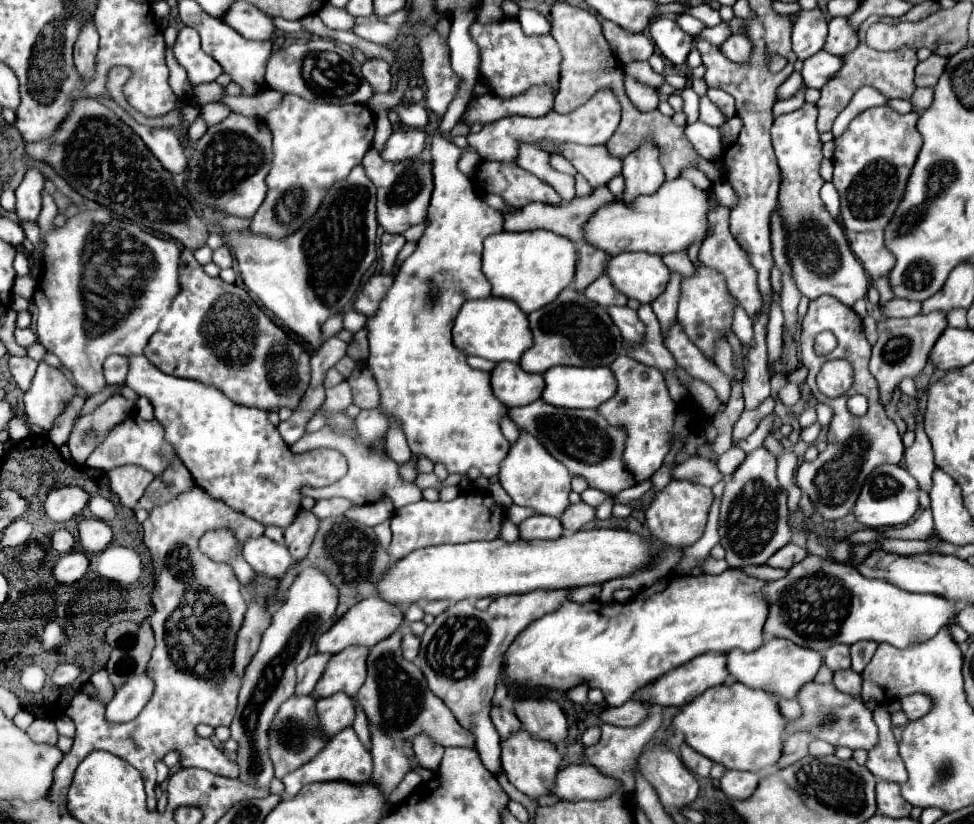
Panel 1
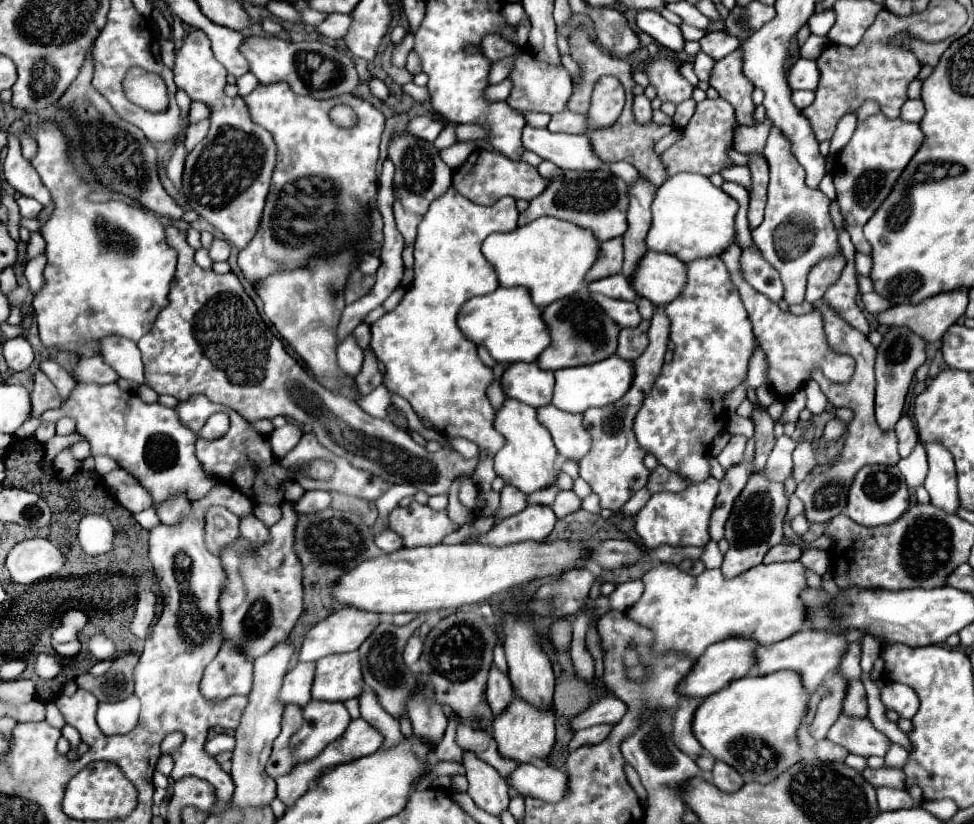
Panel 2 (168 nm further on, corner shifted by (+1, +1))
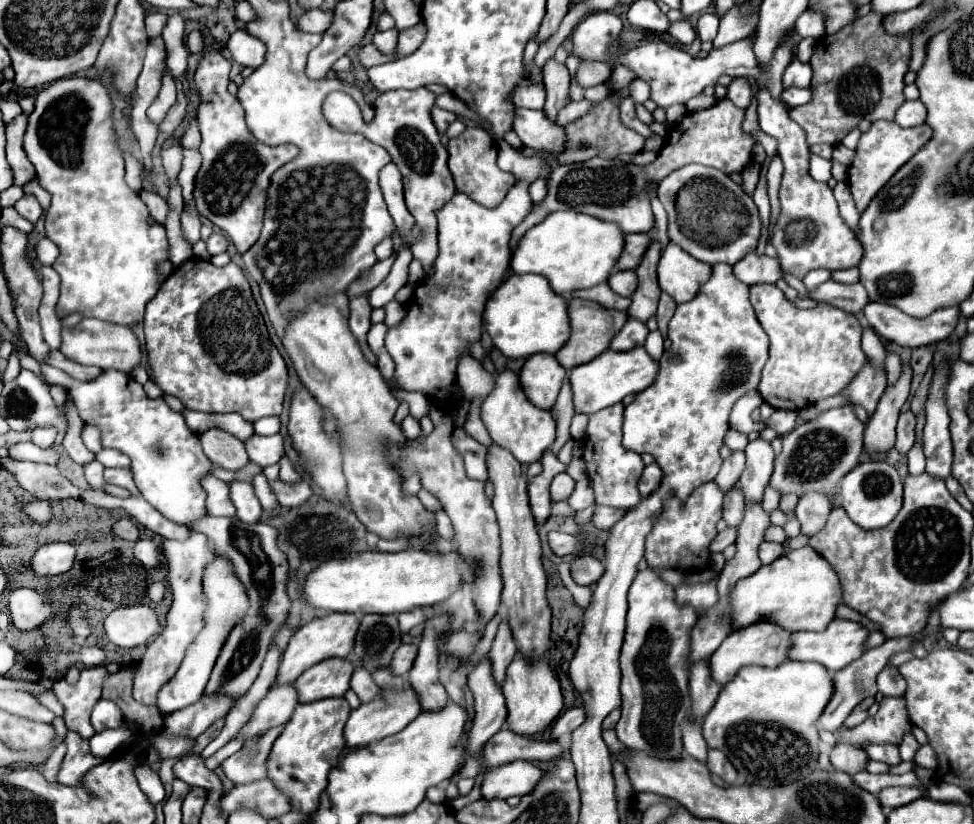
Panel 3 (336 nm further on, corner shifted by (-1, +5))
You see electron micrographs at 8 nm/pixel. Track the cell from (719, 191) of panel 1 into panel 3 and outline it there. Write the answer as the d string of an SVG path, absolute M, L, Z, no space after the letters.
M751 161L741 173L741 187L743 187L743 191L755 191L757 181L759 181L759 165Z

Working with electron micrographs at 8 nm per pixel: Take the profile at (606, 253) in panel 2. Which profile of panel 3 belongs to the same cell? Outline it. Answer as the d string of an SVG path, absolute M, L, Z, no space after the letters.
M635 233L635 235L625 235L625 245L623 245L623 255L619 257L619 263L615 263L617 271L625 269L635 269L641 263L641 257L647 249L649 235L647 233Z

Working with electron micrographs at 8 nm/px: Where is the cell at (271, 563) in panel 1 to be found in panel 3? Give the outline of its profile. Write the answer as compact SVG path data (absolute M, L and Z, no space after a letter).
M229 483L231 501L237 509L237 517L243 523L259 523L261 521L261 505L253 493L253 485L249 483Z

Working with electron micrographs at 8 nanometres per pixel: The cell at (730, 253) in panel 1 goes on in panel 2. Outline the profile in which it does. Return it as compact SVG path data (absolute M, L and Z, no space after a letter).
M729 247L729 251L725 255L721 255L723 263L727 265L733 283L737 285L739 293L741 293L741 301L749 313L749 319L753 323L753 333L765 353L767 359L767 383L771 393L781 399L781 403L787 403L791 399L793 393L797 393L809 379L811 379L811 371L819 369L827 379L835 381L835 383L847 383L853 377L855 371L855 359L843 353L835 353L827 339L825 339L825 331L823 331L823 315L819 309L813 309L807 315L795 317L789 311L781 311L777 303L769 301L763 293L757 293L753 287L749 287L749 283L745 283L741 279L741 273L737 271L737 259L739 259L739 247Z

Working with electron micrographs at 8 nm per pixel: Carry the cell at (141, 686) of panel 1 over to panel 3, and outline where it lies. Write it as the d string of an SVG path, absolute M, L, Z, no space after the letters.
M99 699L91 713L91 723L95 731L101 731L101 729L117 729L125 723L125 719L117 703L111 703L111 699Z

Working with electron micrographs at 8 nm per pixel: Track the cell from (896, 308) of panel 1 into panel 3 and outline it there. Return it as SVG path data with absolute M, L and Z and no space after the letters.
M827 281L819 289L811 291L809 297L815 301L831 303L853 315L859 315L859 311L863 311L863 307L867 303L871 303L871 299L867 299L867 291L861 283L845 285L845 283L837 283L837 281Z

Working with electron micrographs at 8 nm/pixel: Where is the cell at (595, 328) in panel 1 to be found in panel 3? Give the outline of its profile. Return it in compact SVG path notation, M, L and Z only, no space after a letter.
M569 297L567 299L567 313L569 313L571 337L565 343L565 347L555 353L555 359L559 359L559 365L563 365L565 369L573 369L577 365L589 363L599 353L603 353L609 347L611 339L621 331L621 327L627 321L627 313L623 313L623 311L607 309L607 307L603 307L603 305L595 303L595 301L577 299L577 297Z

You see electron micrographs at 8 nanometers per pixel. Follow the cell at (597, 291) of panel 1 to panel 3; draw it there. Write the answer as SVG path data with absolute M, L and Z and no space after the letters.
M617 271L611 275L611 279L607 279L607 285L623 297L631 297L637 287L637 275L635 271Z

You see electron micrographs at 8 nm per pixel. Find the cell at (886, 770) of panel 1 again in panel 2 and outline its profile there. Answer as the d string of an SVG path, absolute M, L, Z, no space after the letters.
M891 767L865 769L861 775L873 787L893 787L893 789L905 787L905 773L901 769L891 769Z

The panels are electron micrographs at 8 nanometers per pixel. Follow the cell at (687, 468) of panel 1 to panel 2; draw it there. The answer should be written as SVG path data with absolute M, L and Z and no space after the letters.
M657 465L651 475L649 475L649 481L647 481L647 489L651 493L661 493L661 491L683 491L687 489L687 481L683 477L679 477L677 473L671 473L669 469L665 469L663 465Z

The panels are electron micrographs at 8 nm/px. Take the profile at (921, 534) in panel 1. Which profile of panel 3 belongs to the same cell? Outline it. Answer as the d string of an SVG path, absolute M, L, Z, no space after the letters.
M915 445L915 447L907 453L907 457L909 457L909 473L911 473L911 475L921 475L921 473L925 473L925 455L923 455L921 449L923 449L921 445Z

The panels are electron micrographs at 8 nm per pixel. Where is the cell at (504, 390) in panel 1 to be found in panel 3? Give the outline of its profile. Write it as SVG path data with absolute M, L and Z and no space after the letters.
M537 353L527 357L527 361L523 363L519 371L519 381L523 393L533 405L541 409L551 409L555 405L565 375L567 371L557 363L553 355Z

